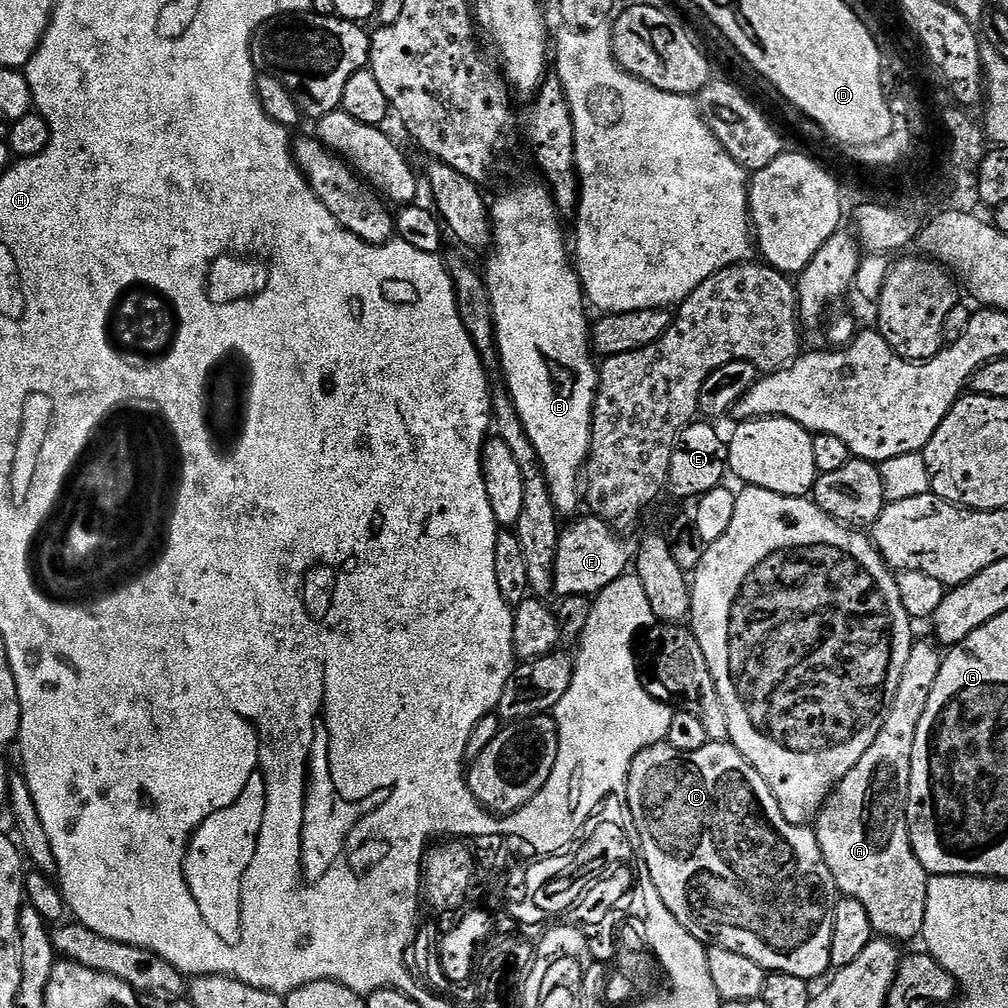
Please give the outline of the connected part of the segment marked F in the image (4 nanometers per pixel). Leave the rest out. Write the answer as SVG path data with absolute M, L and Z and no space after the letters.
M591 514L585 515L585 520L576 520L572 525L565 527L560 534L560 541L556 543L556 559L552 562L550 579L557 597L565 596L587 596L595 597L596 593L602 591L610 582L614 582L619 576L629 571L634 560L634 552L624 540L619 540L617 533L605 522Z

